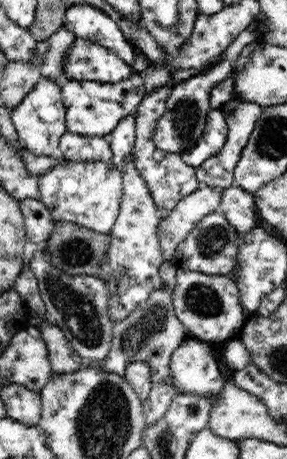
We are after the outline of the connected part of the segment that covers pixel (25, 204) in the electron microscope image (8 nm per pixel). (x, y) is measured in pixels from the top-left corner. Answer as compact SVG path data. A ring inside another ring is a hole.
M24 199L19 203L24 215L27 240L36 245L45 245L56 223L48 207L38 199Z

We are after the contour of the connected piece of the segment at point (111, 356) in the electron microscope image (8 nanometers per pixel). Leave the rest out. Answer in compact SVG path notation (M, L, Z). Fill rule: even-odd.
M160 285L156 287L149 298L138 304L125 320L114 322L111 347L106 358L101 361L84 360L86 367L96 368L106 373L116 373L122 377L125 376L125 369L130 362L139 360L148 364L152 371L154 386L151 388L150 396L143 403L144 417L146 417L145 429L164 416L178 394L171 376L171 356L189 335L176 317L172 296L172 287Z

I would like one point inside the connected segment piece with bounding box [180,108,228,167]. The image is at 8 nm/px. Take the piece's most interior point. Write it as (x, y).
(215, 133)

